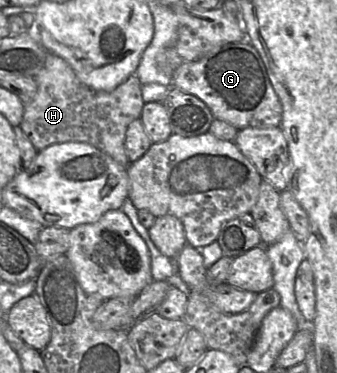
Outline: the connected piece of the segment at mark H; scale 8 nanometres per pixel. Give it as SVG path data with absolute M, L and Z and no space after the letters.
M47 53L45 64L34 79L37 92L32 102L25 104L20 127L37 151L53 144L83 142L106 153L123 167L129 166L130 161L125 150L126 131L132 121L140 118L144 106L142 85L136 75L129 76L111 92L98 91L83 84L64 59Z

